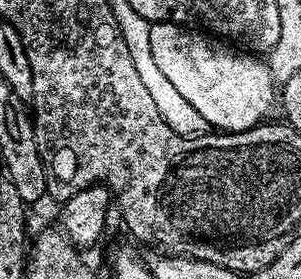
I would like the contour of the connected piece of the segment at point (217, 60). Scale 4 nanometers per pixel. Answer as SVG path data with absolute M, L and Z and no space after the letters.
M152 23L145 34L151 59L155 62L154 70L165 73L177 93L181 93L212 128L223 133L247 131L268 118L267 110L274 99L276 102L277 89L270 66L259 60L262 58L240 53L216 41L210 34L182 23Z

